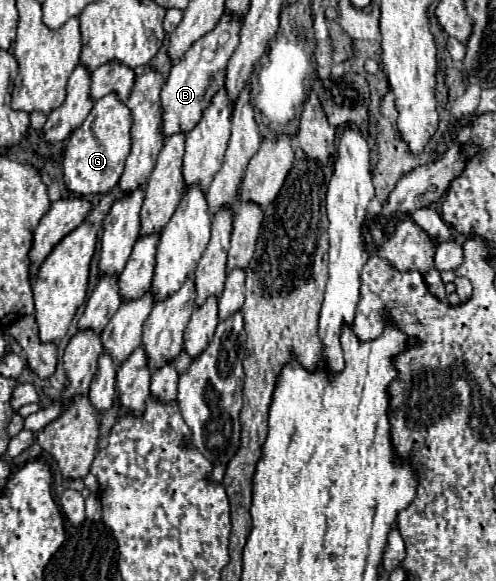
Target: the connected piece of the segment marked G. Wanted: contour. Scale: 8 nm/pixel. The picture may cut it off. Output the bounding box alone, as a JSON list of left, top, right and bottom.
[64,93,132,195]

